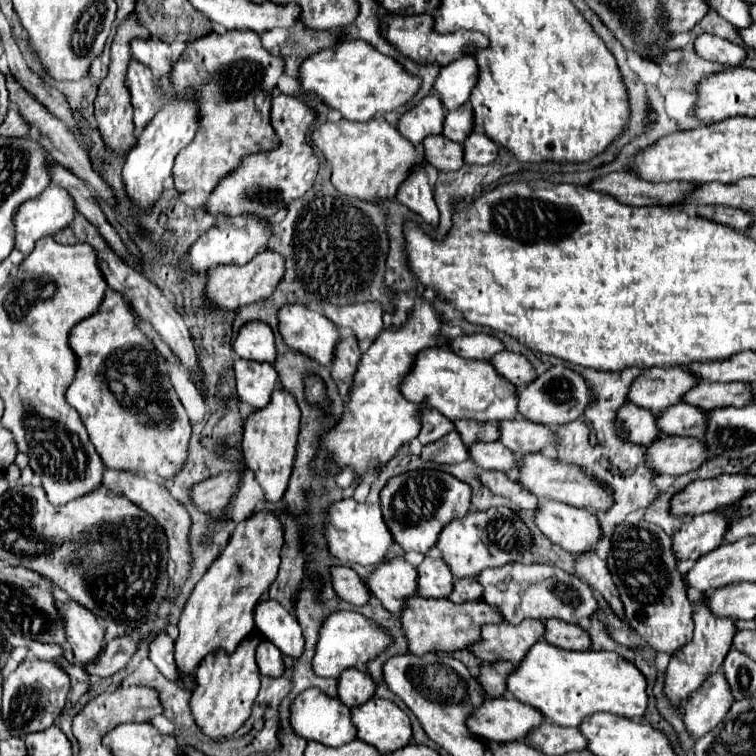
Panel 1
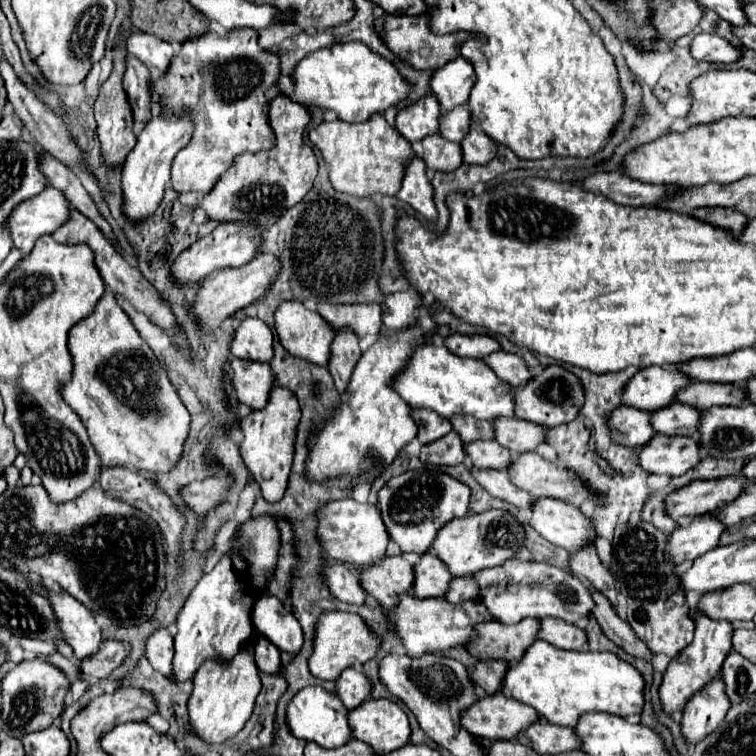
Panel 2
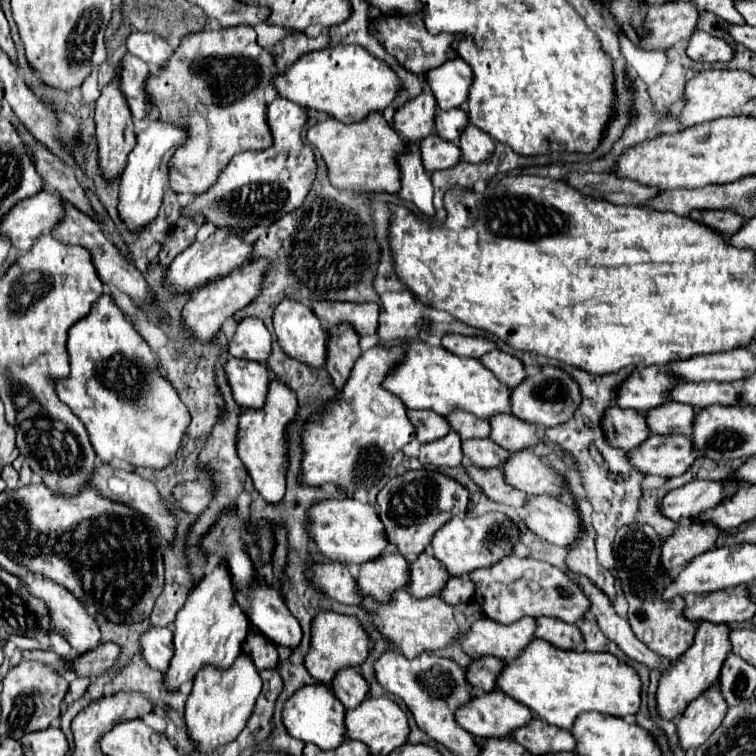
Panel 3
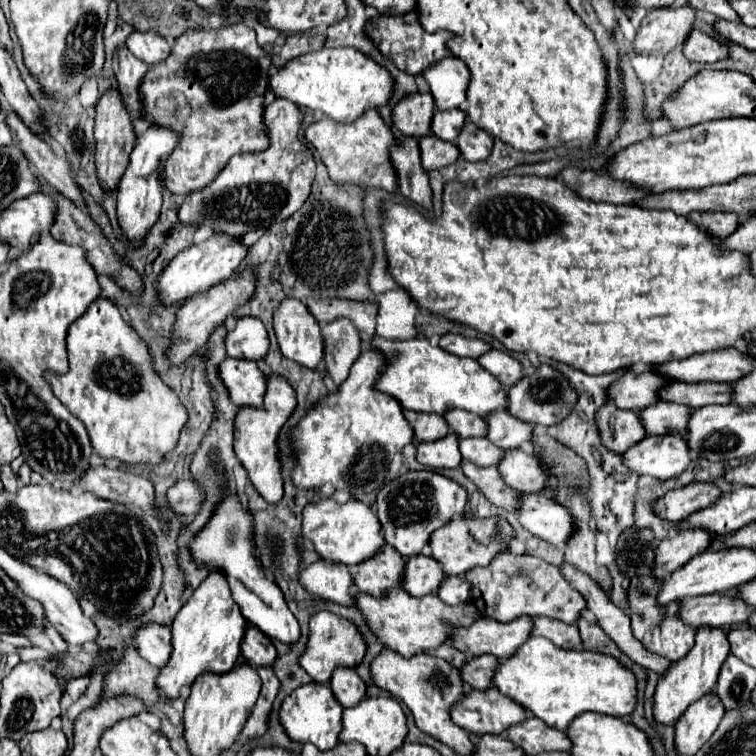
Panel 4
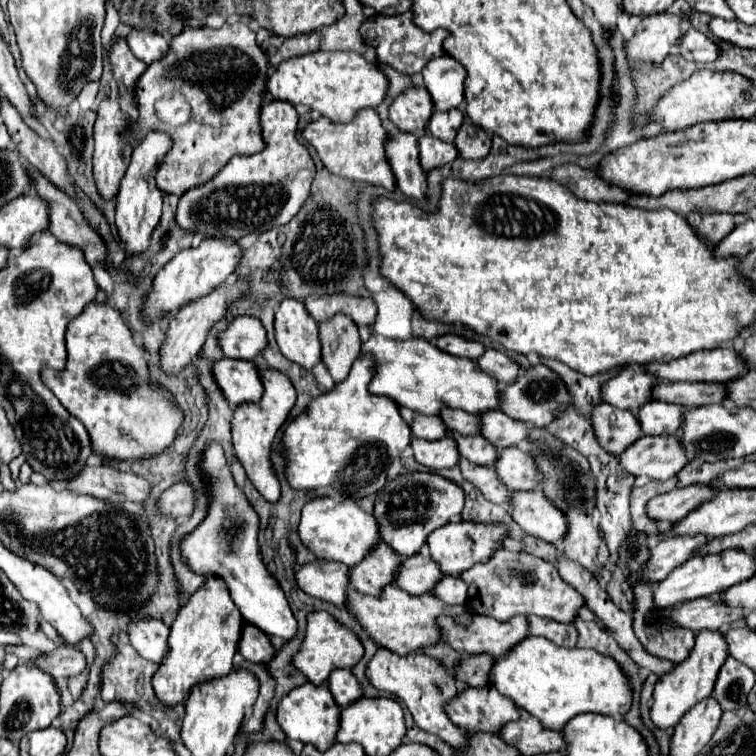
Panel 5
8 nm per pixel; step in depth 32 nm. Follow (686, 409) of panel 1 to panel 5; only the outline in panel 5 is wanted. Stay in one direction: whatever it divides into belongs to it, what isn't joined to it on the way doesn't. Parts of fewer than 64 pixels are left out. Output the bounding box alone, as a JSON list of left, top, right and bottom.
[638,402,684,434]

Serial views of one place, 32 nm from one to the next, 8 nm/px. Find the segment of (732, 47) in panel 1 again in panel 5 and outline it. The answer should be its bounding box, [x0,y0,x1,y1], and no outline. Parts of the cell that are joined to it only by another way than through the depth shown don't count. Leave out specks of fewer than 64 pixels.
[680,28,722,64]

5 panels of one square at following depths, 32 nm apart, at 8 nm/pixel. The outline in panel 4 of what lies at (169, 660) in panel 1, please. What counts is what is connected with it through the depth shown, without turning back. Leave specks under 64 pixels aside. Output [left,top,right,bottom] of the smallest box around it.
[134,624,172,668]

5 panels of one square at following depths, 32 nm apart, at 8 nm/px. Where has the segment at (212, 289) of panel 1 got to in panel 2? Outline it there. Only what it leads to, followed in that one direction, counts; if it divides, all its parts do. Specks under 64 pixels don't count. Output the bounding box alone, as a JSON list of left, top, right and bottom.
[192,252,282,328]

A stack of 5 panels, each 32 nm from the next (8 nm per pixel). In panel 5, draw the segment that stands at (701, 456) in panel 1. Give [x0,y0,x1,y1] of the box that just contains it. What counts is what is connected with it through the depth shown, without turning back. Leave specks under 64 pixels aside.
[620,436,690,480]

